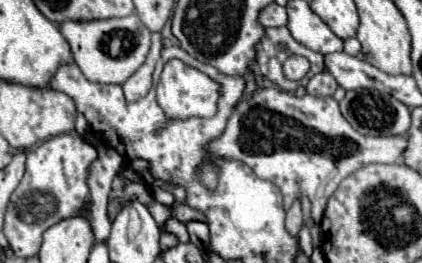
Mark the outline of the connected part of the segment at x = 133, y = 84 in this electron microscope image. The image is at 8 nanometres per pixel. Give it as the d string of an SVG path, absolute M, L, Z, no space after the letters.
M156 32L156 34L152 34L152 50L148 54L148 60L144 62L144 66L134 76L130 76L122 84L126 102L136 102L148 94L148 90L152 86L152 70L154 70L156 60L160 58L160 48L162 48L162 42L160 42L160 34Z

